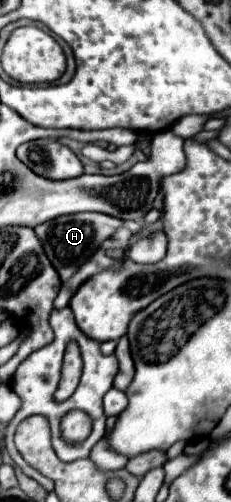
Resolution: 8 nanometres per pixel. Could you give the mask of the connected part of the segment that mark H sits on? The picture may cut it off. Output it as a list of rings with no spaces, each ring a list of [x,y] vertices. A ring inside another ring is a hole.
[[[74,213],[74,215],[60,215],[58,219],[46,221],[38,227],[34,227],[34,231],[42,241],[50,263],[54,265],[54,269],[58,269],[60,279],[66,281],[122,225],[124,225],[122,219],[114,219],[114,217],[102,215],[102,213]],[[80,257],[82,257],[82,261],[80,261]]]

